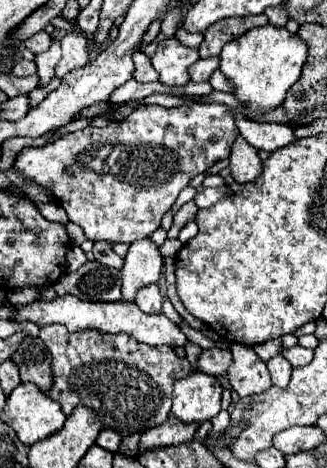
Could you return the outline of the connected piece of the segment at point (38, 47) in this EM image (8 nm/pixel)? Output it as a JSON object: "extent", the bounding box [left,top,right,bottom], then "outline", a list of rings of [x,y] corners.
{"extent":[25,30,51,54],"outline":[[[41,30],[41,32],[33,34],[29,40],[25,40],[25,46],[27,46],[33,54],[45,52],[45,50],[49,50],[49,46],[51,46],[51,36],[49,36],[45,30]]]}

